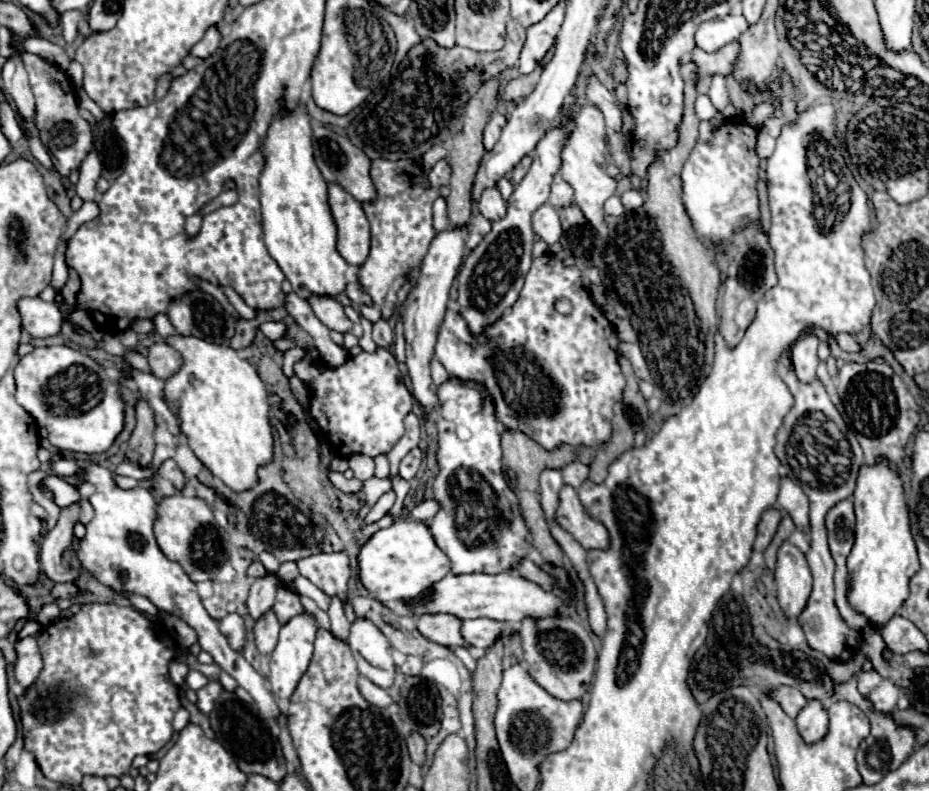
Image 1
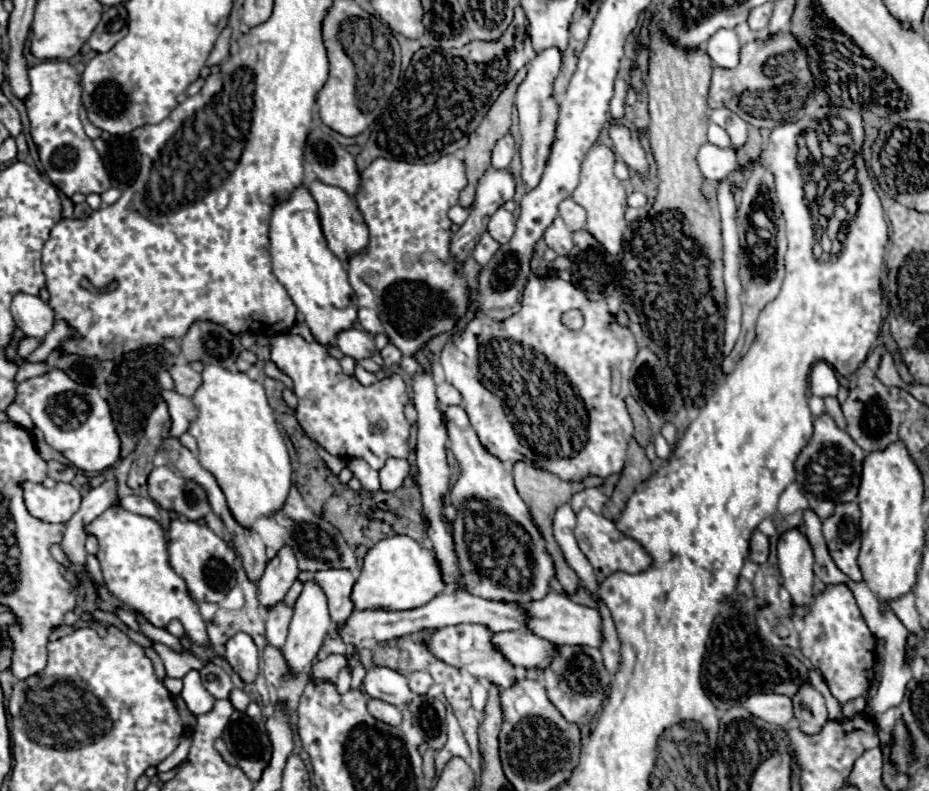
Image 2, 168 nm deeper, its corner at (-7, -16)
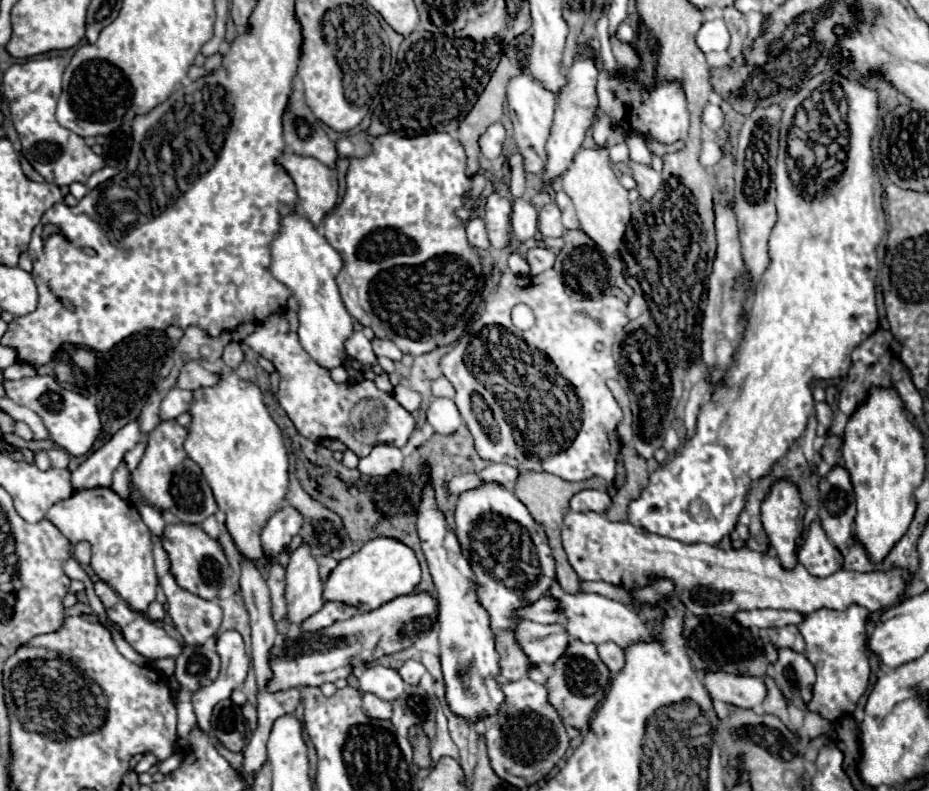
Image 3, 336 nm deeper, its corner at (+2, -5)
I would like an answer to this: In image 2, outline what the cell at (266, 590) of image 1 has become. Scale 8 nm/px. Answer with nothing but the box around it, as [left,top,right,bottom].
[257,546,299,608]

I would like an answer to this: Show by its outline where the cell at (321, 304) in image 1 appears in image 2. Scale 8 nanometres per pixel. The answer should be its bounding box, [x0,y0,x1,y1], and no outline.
[337,328,377,362]

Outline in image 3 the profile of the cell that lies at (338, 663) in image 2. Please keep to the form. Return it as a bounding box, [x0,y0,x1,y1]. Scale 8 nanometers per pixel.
[268,593,436,691]

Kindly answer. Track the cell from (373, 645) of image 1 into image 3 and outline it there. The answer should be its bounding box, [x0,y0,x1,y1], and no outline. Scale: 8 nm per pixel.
[358,665,404,701]

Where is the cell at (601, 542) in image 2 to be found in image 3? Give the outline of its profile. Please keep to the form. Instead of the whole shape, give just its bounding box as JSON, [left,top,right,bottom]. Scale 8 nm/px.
[562,511,904,615]

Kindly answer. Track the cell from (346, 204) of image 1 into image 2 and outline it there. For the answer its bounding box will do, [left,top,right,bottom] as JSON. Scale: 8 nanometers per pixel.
[309,180,369,260]

